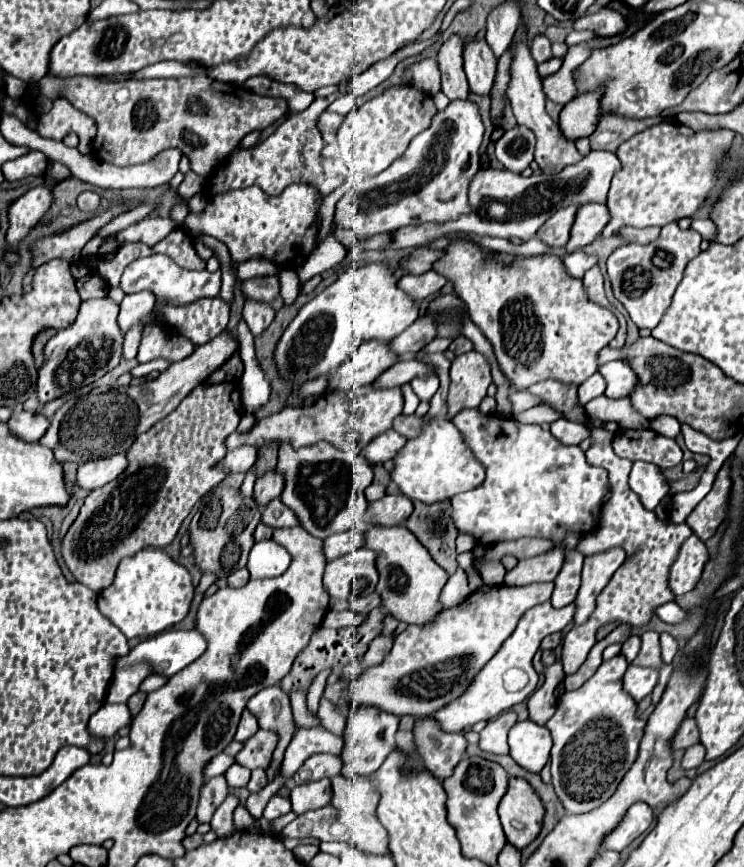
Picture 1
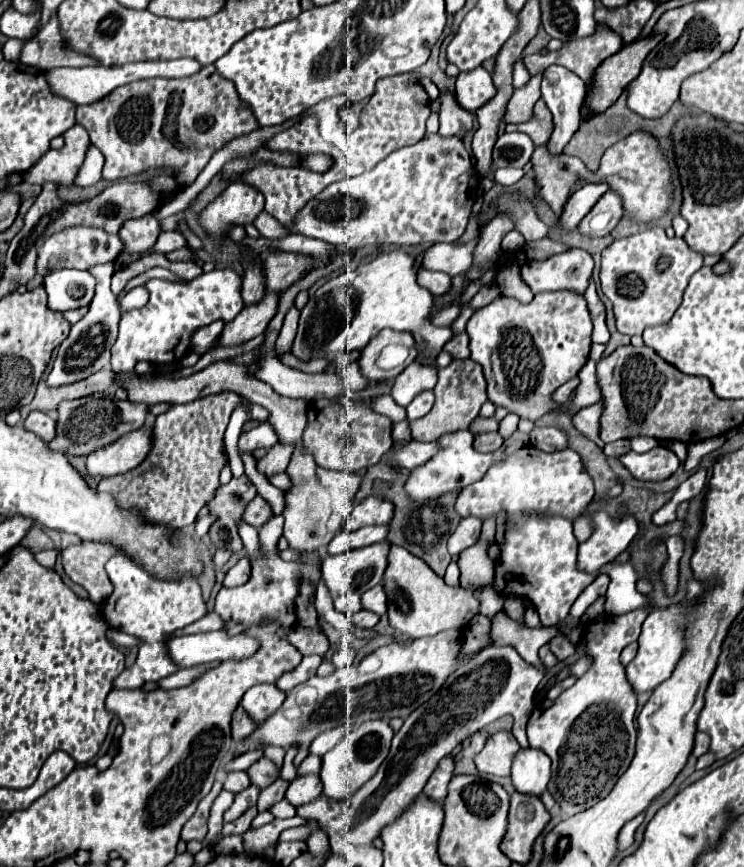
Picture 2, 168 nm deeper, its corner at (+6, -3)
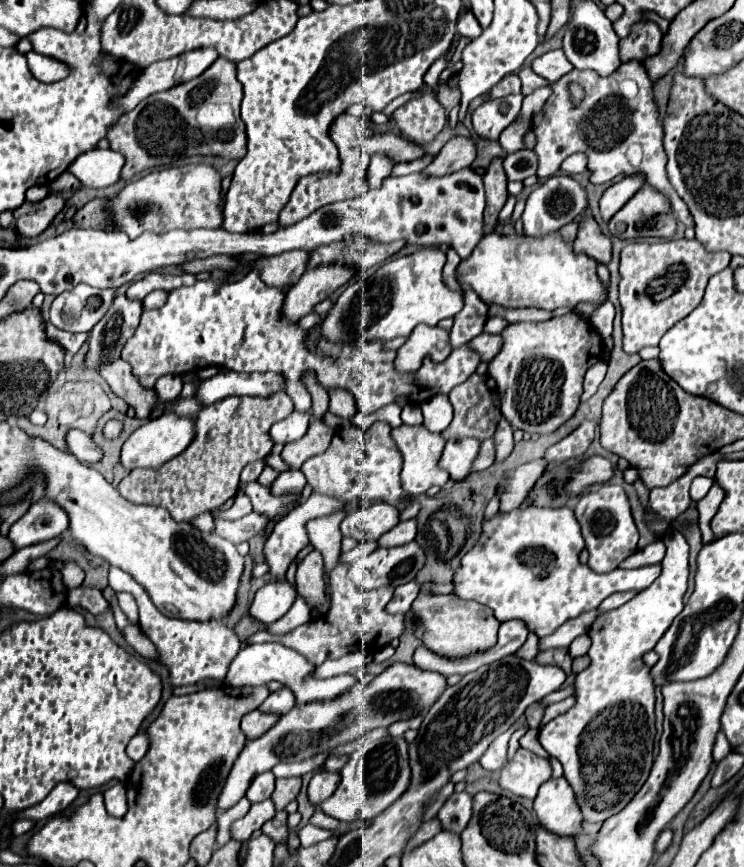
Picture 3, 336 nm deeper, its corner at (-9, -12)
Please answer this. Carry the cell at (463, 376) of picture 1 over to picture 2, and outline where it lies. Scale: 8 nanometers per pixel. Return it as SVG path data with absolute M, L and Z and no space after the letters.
M453 361L449 367L439 369L439 381L435 385L435 405L433 409L415 421L409 421L409 431L415 441L435 441L437 437L467 429L469 423L479 415L481 405L487 401L487 383L483 375L483 367L475 361Z

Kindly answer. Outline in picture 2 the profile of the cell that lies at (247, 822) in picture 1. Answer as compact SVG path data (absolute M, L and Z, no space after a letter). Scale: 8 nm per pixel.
M249 785L247 789L243 789L241 793L235 795L235 803L227 809L225 813L225 821L235 821L239 815L243 815L243 811L251 805L257 803L257 797L259 797L261 789L257 785Z

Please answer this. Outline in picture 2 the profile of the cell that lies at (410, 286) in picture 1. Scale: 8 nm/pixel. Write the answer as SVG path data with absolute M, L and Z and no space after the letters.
M421 267L417 275L417 283L429 289L433 295L443 295L451 287L451 277L447 273L435 273L435 271L427 271Z

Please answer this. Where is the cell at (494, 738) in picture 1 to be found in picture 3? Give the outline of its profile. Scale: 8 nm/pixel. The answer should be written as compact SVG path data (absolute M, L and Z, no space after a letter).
M520 748L514 758L500 770L500 786L516 796L534 800L538 788L552 778L550 762Z

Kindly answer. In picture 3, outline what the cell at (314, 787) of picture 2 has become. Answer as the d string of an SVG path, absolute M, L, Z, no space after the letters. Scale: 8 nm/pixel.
M320 770L314 774L314 778L310 780L308 786L308 798L312 804L318 804L320 800L326 800L328 796L332 796L334 788L340 784L340 774L338 772L328 772L328 770Z

